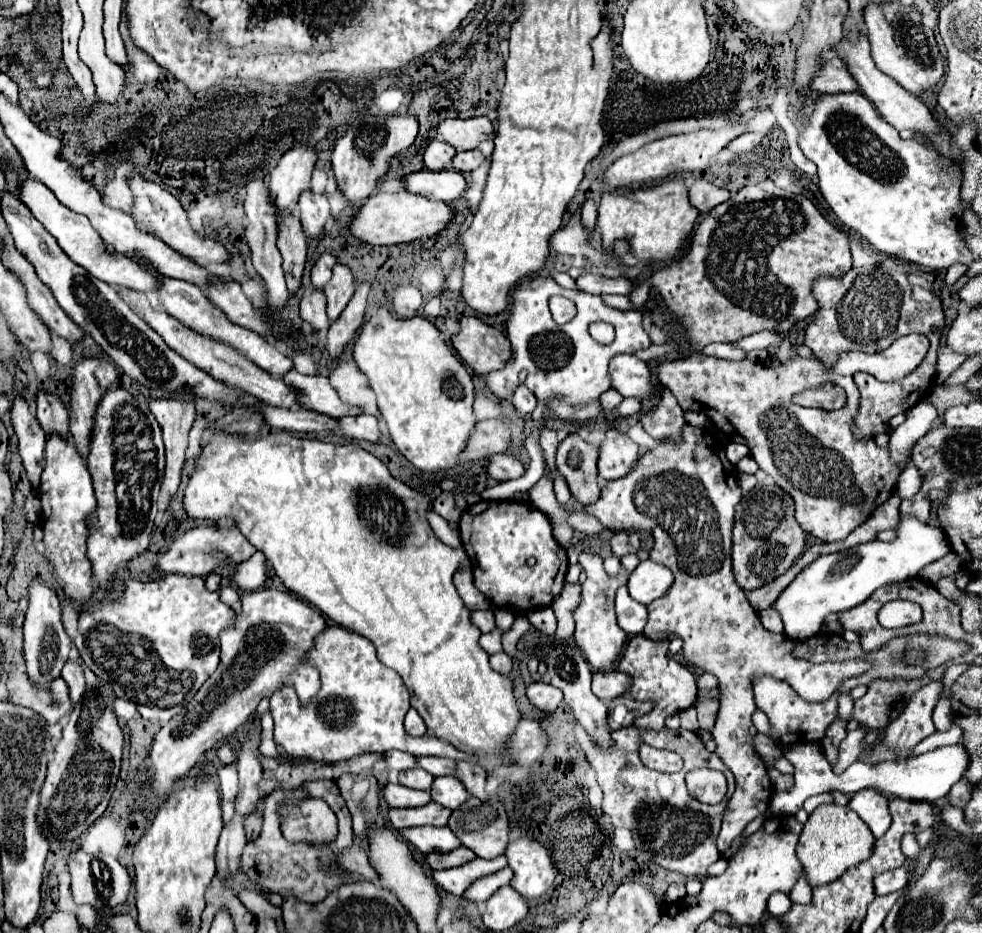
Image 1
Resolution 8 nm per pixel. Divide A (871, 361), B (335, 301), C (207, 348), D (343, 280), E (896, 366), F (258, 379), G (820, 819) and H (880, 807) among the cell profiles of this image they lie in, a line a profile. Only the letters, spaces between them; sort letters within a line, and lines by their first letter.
A E
B D
C F
G
H

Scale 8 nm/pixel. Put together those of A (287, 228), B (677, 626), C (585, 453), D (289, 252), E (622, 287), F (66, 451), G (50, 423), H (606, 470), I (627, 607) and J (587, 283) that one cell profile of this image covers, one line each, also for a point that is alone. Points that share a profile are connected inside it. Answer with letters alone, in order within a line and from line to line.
A D
B
C
E J
F
G
H
I

